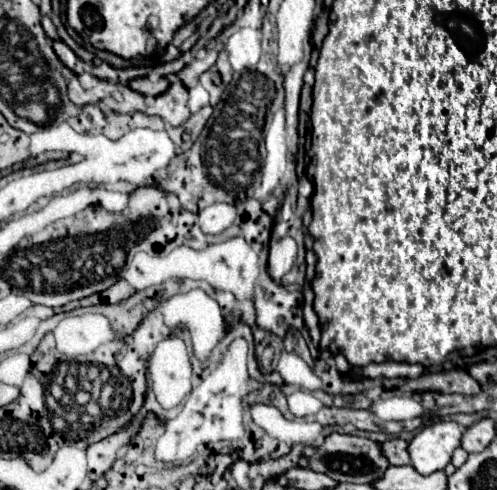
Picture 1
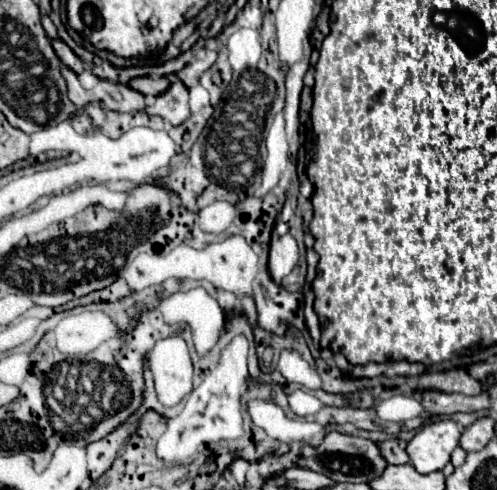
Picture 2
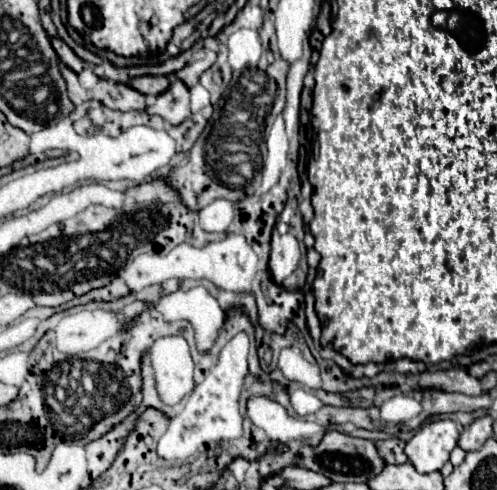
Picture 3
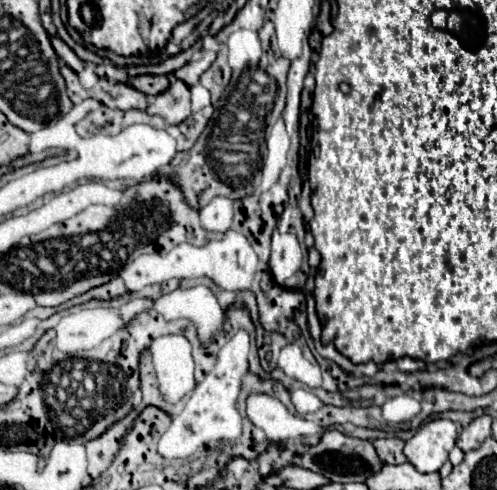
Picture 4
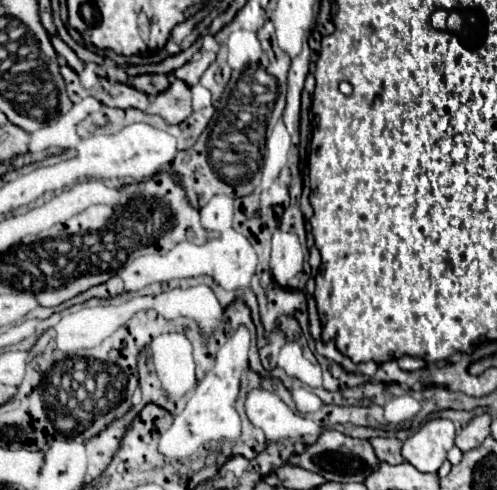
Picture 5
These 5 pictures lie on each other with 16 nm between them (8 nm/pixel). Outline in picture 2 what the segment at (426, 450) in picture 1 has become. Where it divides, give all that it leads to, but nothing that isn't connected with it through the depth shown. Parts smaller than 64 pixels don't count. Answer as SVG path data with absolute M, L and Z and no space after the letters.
M440 420L423 425L408 442L408 456L420 474L442 470L450 462L452 450L458 446L462 430L452 420Z

